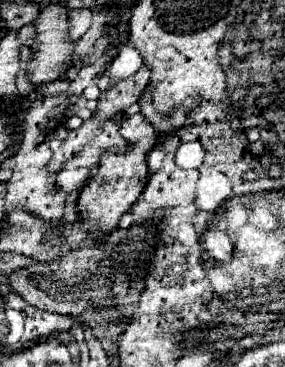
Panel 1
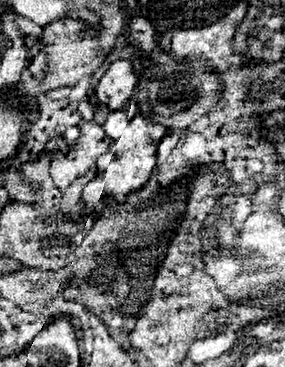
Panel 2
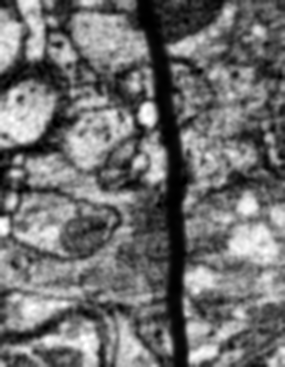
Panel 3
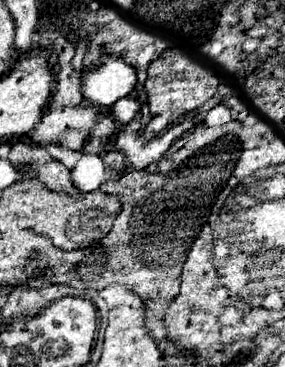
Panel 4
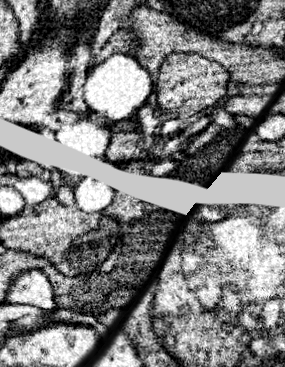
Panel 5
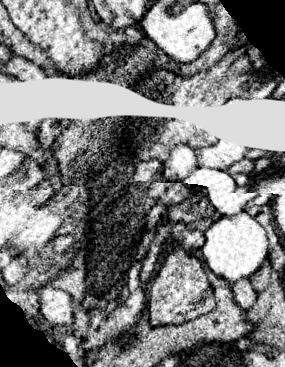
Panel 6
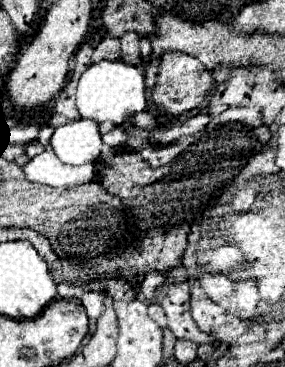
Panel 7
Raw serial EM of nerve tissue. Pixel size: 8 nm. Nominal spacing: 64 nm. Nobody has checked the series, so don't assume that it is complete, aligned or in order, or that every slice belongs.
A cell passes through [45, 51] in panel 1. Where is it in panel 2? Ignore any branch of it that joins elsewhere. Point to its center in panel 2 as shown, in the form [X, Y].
[71, 55]

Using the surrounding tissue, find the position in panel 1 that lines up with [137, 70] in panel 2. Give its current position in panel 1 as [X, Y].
[140, 61]

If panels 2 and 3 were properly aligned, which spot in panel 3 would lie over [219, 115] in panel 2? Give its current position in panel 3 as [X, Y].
[195, 127]

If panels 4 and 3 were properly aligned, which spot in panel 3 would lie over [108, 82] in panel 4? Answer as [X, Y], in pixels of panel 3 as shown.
[130, 86]

